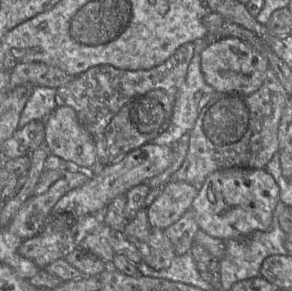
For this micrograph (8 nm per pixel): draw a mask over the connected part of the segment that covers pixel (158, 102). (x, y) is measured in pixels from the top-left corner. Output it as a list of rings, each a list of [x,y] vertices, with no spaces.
[[[194,42],[180,46],[164,63],[148,70],[94,66],[57,88],[57,106],[70,106],[92,136],[98,167],[109,165],[130,151],[153,143],[171,122],[176,95],[185,82],[194,55]]]

